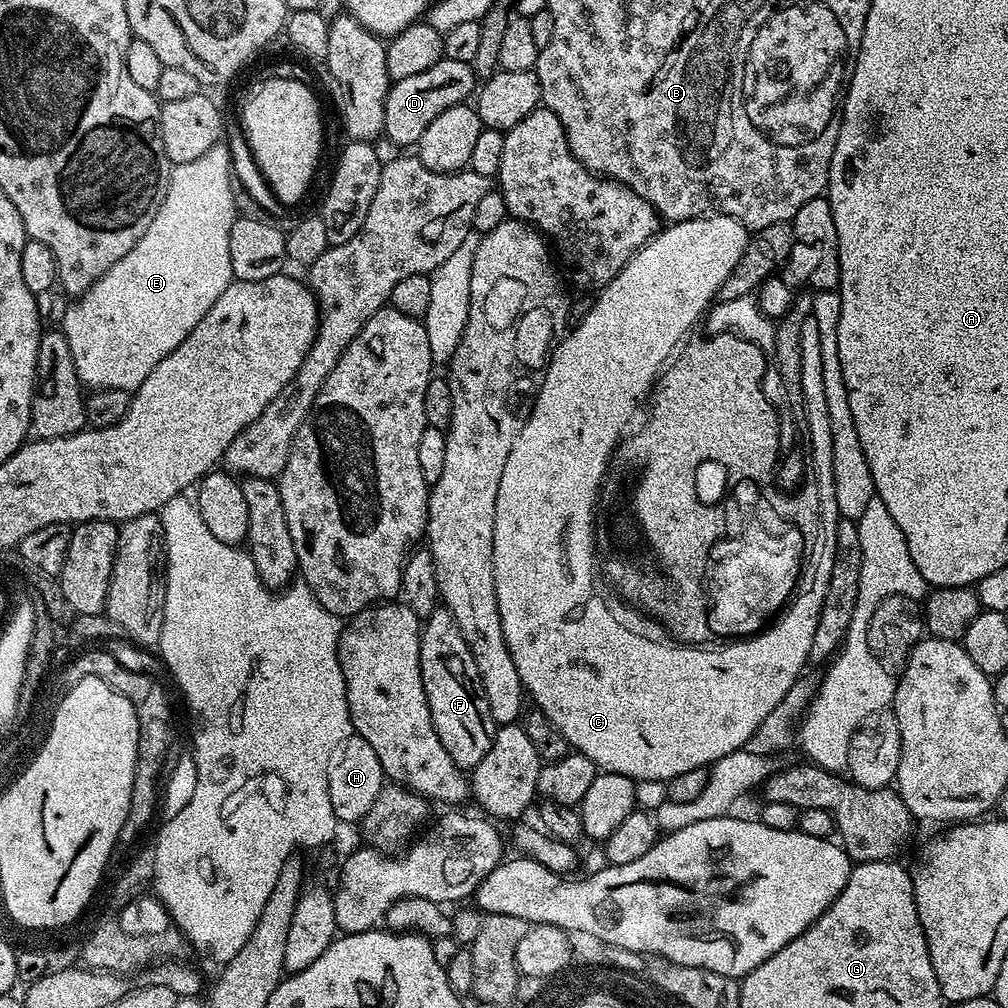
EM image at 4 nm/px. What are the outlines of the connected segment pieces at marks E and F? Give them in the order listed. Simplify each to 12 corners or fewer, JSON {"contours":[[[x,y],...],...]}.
{"contours":[[[226,144],[65,310],[81,385],[129,394],[234,277]],[[443,606],[420,629],[434,730],[475,768],[498,725],[474,654]]]}

